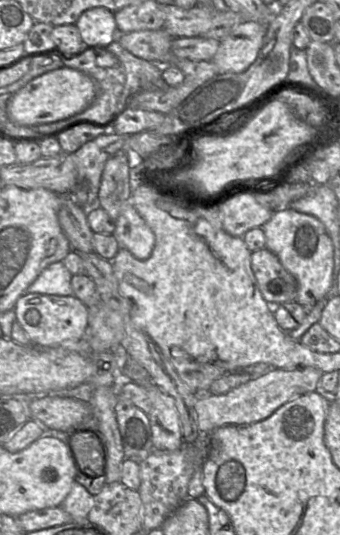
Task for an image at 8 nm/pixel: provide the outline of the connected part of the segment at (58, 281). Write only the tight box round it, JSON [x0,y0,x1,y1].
[25,261,73,296]

